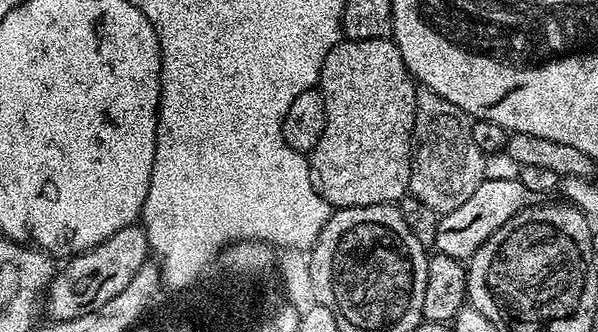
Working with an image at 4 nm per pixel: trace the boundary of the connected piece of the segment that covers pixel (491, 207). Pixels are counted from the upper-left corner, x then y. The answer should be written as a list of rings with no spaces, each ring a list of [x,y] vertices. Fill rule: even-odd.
[[[508,174],[493,176],[496,176],[493,180],[492,177],[484,179],[478,186],[478,190],[474,190],[474,194],[470,194],[470,198],[462,202],[462,206],[457,206],[456,209],[443,213],[439,217],[434,245],[436,252],[441,252],[461,262],[467,262],[487,242],[490,234],[506,226],[506,222],[510,222],[514,214],[541,203],[542,196],[534,190],[528,190],[519,178],[512,177],[511,180],[508,177],[511,175]]]

